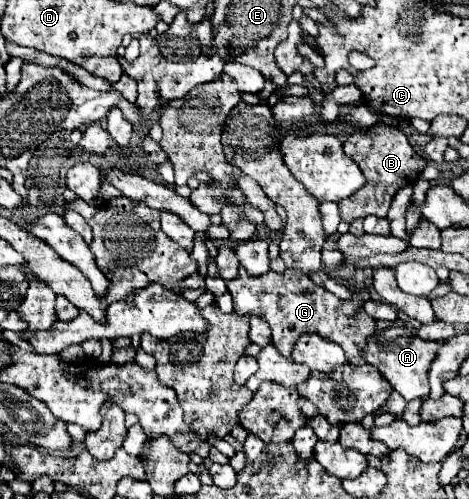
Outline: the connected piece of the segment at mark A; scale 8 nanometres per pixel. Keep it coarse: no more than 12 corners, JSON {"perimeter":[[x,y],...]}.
{"perimeter":[[376,321],[366,363],[406,399],[426,397],[442,341]]}

